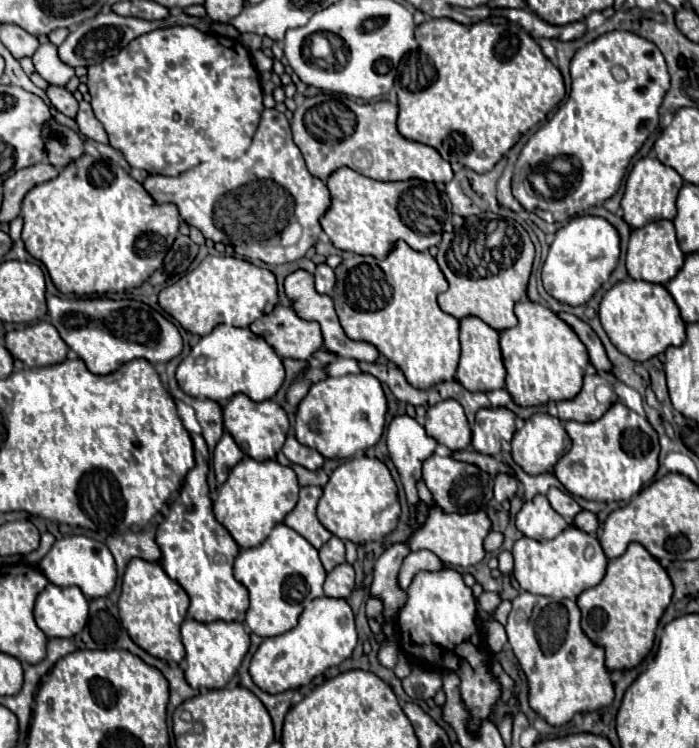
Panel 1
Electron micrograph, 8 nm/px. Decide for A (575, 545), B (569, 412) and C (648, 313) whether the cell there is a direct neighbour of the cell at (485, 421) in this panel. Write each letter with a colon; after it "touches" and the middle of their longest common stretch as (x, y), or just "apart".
A: apart
B: apart
C: apart

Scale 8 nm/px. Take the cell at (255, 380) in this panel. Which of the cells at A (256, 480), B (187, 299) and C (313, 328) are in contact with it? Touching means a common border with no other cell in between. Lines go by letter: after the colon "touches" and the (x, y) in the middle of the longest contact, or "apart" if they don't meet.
A: apart
B: touches (225, 323)
C: touches (266, 341)

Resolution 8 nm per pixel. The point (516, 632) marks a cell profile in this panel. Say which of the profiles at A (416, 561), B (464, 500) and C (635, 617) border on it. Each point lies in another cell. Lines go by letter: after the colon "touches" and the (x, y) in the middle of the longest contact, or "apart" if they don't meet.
A: apart
B: apart
C: touches (589, 637)

